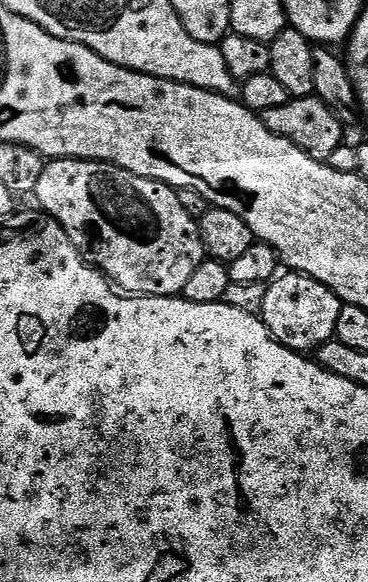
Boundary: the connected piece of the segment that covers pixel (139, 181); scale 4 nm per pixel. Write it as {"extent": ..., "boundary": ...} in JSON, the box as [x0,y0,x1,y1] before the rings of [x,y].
{"extent":[35,159,207,297],"boundary":[[[53,159],[46,164],[43,175],[39,175],[39,183],[37,184],[37,192],[35,194],[35,200],[45,208],[42,210],[52,217],[53,220],[59,222],[66,233],[79,239],[80,244],[87,250],[88,260],[96,268],[100,269],[109,278],[110,282],[115,283],[118,290],[124,291],[129,295],[148,295],[151,297],[176,297],[184,294],[187,281],[195,275],[198,267],[207,260],[205,238],[202,234],[198,218],[196,216],[189,217],[189,209],[181,202],[181,197],[182,194],[167,183],[156,181],[155,179],[147,179],[143,175],[135,175],[118,165],[103,163],[102,161],[66,161],[64,159]]]}

